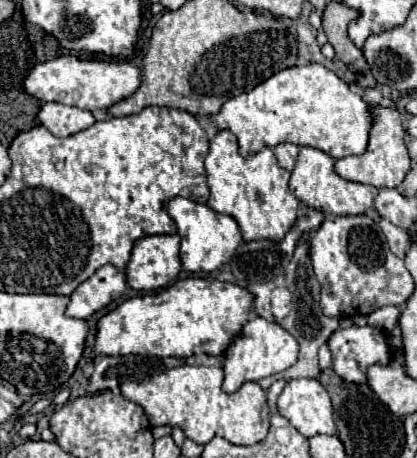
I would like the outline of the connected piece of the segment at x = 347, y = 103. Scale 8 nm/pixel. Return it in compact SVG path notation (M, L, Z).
M306 64L276 72L250 94L230 98L214 116L214 122L220 130L228 128L234 132L242 156L254 154L264 146L274 148L280 142L292 142L296 146L318 148L334 160L340 160L366 152L374 116L372 104L352 92L332 70L322 64Z

